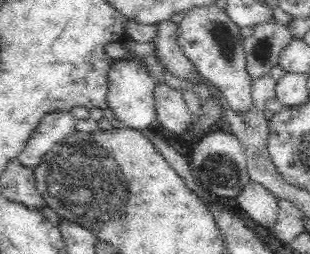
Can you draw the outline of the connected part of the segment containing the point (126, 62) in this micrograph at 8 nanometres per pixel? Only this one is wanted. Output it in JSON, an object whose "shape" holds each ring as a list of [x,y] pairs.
{"shape":[[[136,56],[131,58],[112,59],[107,75],[107,102],[109,107],[120,119],[122,125],[135,130],[153,129],[156,123],[154,92],[158,83],[150,76],[148,68]]]}

